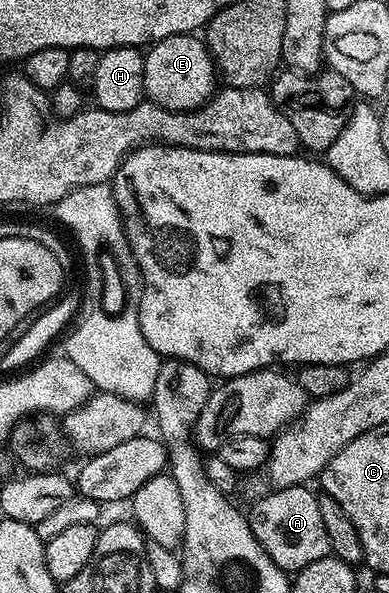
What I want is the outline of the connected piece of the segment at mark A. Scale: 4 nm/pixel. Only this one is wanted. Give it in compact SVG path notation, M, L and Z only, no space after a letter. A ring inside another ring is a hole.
M305 484L287 489L274 489L266 493L248 509L250 530L254 538L268 551L268 559L287 574L299 573L308 563L331 556L328 531L324 531L324 518L320 515L319 494L306 489Z

